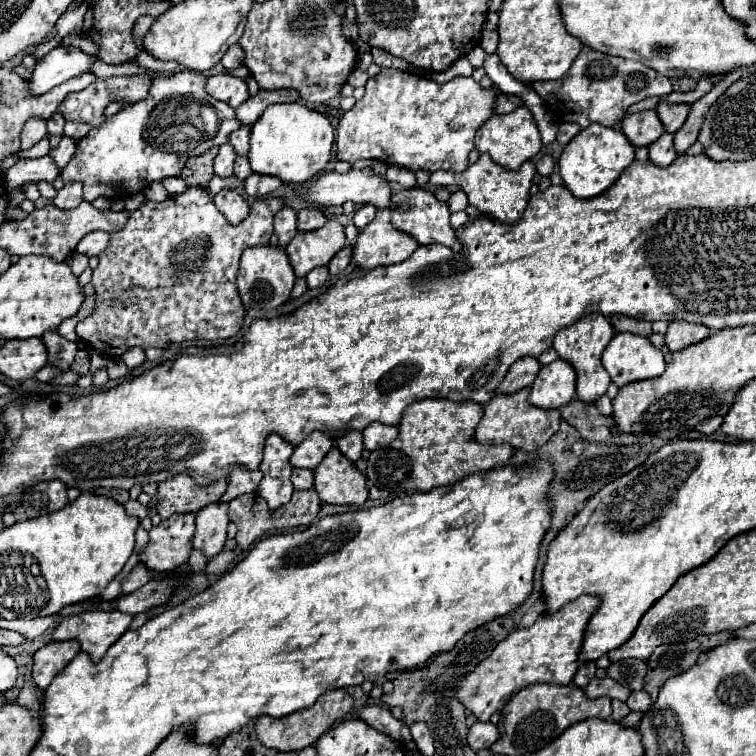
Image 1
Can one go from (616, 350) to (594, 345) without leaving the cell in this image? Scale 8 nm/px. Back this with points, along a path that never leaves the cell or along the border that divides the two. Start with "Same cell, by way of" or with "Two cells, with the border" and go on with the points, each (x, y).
Two cells, with the border (611, 382), (610, 375), (602, 364), (602, 354), (604, 353), (604, 348), (608, 346), (610, 340), (614, 337), (615, 332)

